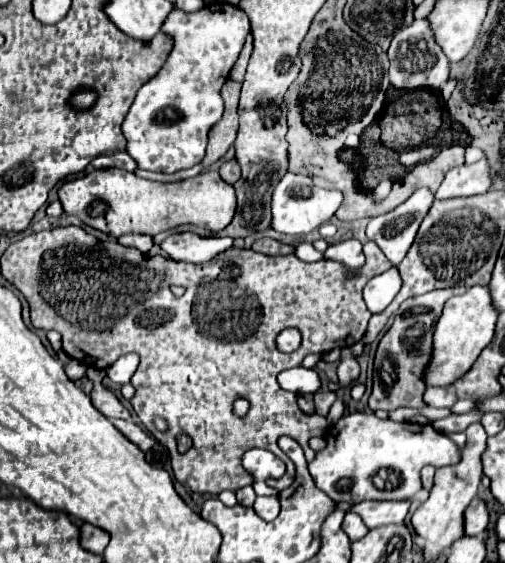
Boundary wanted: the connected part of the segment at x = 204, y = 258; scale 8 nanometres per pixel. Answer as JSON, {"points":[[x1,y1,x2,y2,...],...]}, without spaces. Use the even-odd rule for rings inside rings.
{"points":[[179,232,165,238,159,246,169,254,169,258,179,262,205,264,217,256,217,236,203,238,193,232]]}

